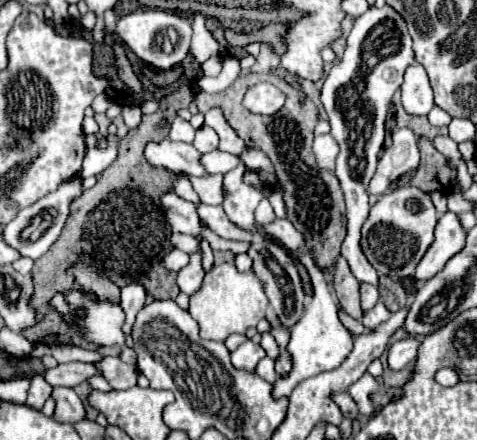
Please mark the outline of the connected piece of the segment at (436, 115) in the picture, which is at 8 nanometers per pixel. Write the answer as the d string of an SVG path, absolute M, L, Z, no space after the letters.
M434 107L434 109L430 111L430 123L432 123L434 127L444 127L444 125L450 125L450 121L452 121L452 117L450 117L444 109Z

